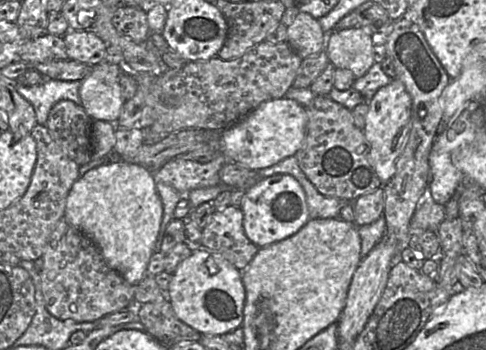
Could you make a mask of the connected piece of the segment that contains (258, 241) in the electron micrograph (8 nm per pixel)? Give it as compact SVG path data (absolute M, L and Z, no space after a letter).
M274 174L249 187L243 196L243 228L248 239L259 248L294 235L309 221L305 192L289 174Z

